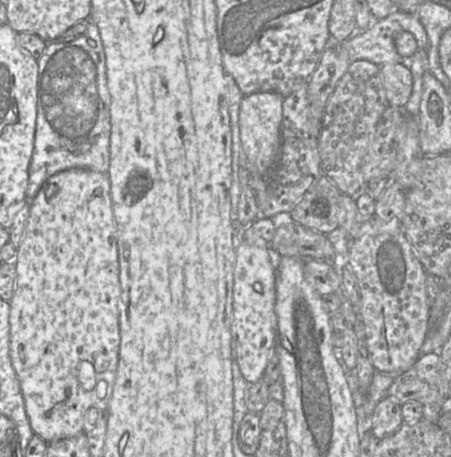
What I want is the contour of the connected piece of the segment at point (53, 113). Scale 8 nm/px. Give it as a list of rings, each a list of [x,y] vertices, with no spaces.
[[[91,22],[88,23],[83,34],[71,41],[49,43],[42,55],[35,58],[38,63],[38,103],[34,134],[34,148],[29,165],[28,187],[26,191],[27,200],[32,200],[41,187],[53,175],[69,169],[87,169],[95,172],[106,173],[110,162],[110,94],[107,87],[105,54],[98,28]]]

